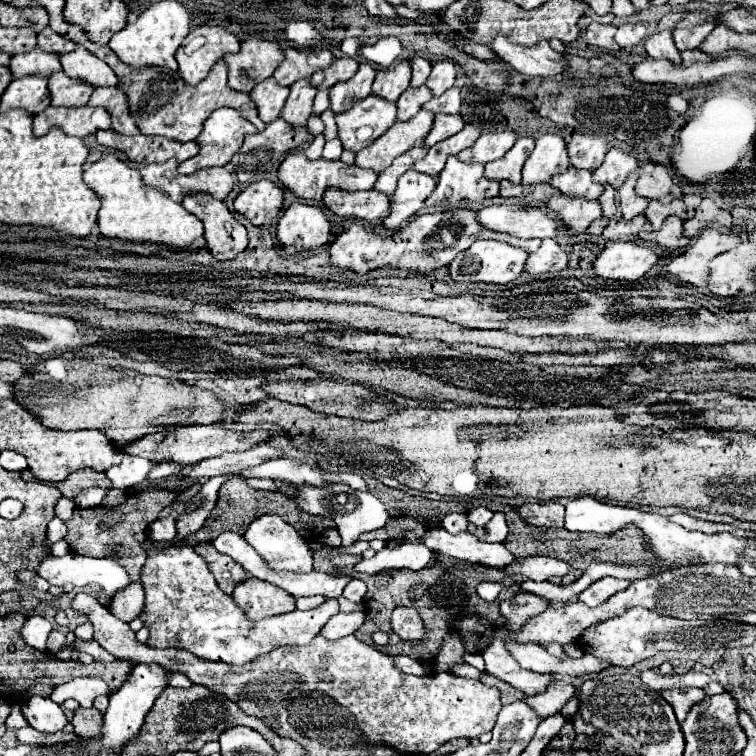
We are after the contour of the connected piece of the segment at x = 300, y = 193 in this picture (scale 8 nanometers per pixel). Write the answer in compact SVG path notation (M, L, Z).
M295 149L287 153L285 161L279 167L279 179L287 183L287 189L291 189L297 197L309 199L309 201L321 201L327 187L339 187L345 191L359 191L359 189L373 189L373 183L377 181L377 173L367 171L357 165L347 165L343 161L327 161L327 159L307 159L303 151Z

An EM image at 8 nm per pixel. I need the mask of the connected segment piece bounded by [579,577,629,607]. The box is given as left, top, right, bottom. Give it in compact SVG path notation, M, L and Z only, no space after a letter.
M603 577L599 581L595 581L593 585L589 585L581 595L579 595L579 601L591 605L591 607L597 607L601 605L603 601L607 601L611 595L623 591L629 583L625 579L615 579L615 577Z

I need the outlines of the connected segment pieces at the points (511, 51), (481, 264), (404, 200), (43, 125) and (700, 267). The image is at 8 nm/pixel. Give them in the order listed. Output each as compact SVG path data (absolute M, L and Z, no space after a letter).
M497 35L495 39L491 39L489 47L503 63L511 65L515 71L523 75L547 77L563 73L569 67L563 55L553 51L547 41L539 41L533 47L525 47L519 43L511 43L507 35Z
M479 239L475 241L467 251L461 251L449 265L449 273L453 281L485 281L485 283L499 283L507 285L515 281L523 271L525 271L525 261L527 261L527 251L521 247L507 245L503 241L495 239Z
M409 169L405 175L401 175L397 191L393 193L393 207L391 215L383 219L383 225L387 229L399 229L403 227L415 213L419 213L425 207L425 199L435 189L437 179Z
M47 107L45 111L41 111L39 115L33 117L33 133L35 135L45 135L53 125L61 127L67 135L75 135L75 137L87 137L99 129L111 129L111 115L103 109L103 107Z
M707 227L699 233L697 241L681 255L675 255L673 261L667 265L667 271L679 277L685 283L707 287L709 277L709 261L727 249L733 247L733 237L721 233L715 227Z

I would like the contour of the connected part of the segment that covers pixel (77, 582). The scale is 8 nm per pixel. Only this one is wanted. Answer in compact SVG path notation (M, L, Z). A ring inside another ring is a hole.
M67 553L65 557L49 557L39 567L39 577L51 585L65 587L73 583L75 587L97 583L107 594L113 597L131 583L131 575L109 557L83 557L77 553Z

